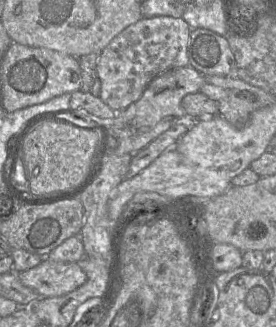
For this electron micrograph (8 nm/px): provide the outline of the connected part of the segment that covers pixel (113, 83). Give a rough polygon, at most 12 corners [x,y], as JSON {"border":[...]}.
{"border":[[143,17],[99,54],[114,111],[159,74],[189,65],[191,27]]}

